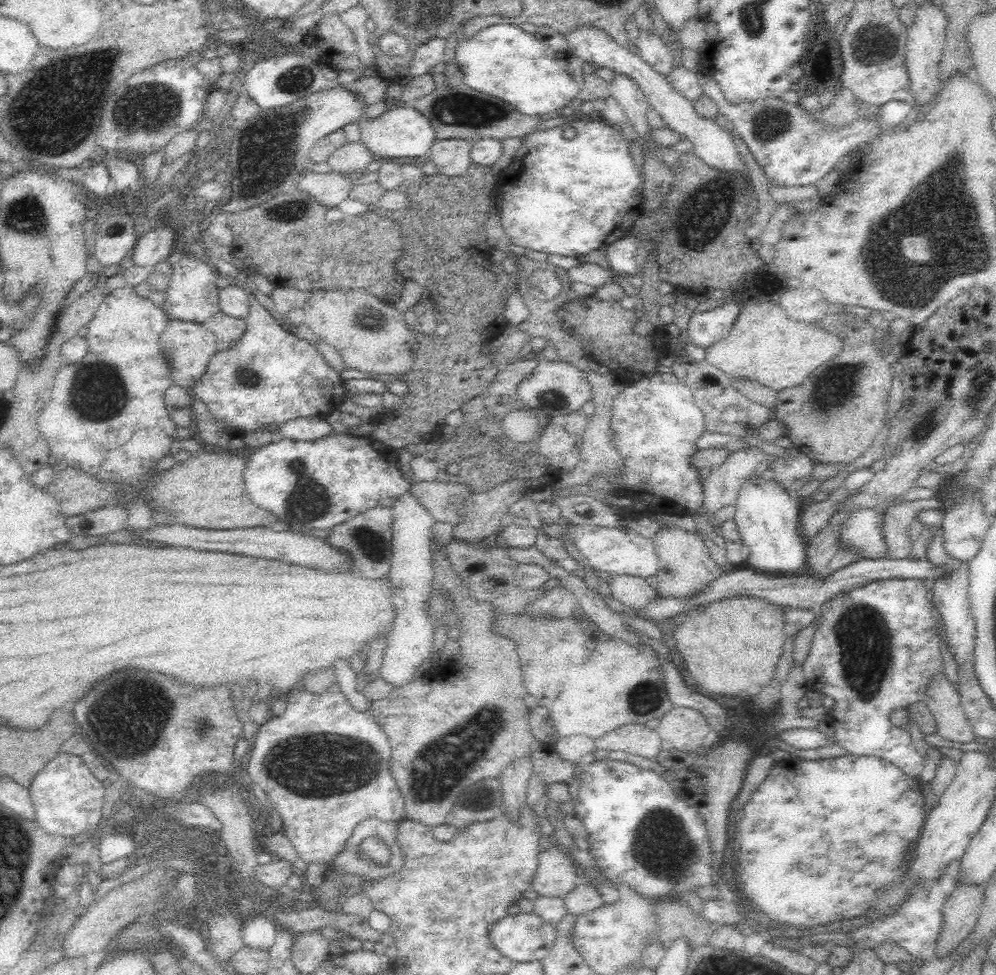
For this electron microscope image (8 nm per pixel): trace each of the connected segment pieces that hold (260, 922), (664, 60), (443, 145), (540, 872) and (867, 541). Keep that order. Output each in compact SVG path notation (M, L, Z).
M254 916L252 919L245 920L243 924L242 942L248 948L269 952L274 946L280 927L279 922L266 920L263 916Z
M642 32L637 40L638 54L644 62L647 62L658 74L665 77L674 70L672 54L666 45L666 41L658 35L648 35Z
M459 139L436 140L426 154L428 161L436 167L437 174L454 177L464 174L470 161L472 142Z
M556 843L546 851L540 851L537 867L529 880L533 896L562 898L571 892L580 881L576 863Z
M869 508L856 510L842 524L842 545L858 551L860 558L882 558L885 556L886 543L883 537L884 517Z

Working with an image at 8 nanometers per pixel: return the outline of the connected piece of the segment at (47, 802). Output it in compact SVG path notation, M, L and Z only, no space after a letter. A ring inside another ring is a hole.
M58 756L38 772L30 784L37 823L48 833L60 838L92 836L102 816L107 781L98 781L76 756Z

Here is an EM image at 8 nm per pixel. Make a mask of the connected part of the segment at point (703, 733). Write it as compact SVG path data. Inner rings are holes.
M674 707L665 714L656 727L662 744L678 753L694 753L711 739L711 726L707 718L696 709Z

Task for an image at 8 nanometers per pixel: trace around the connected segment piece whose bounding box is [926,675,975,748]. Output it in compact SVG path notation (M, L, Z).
M945 675L937 677L931 688L927 691L926 705L934 716L936 722L937 733L954 743L962 743L964 748L973 747L975 734L970 726L969 720L966 718L965 710L962 708L960 697L957 690L948 681Z

